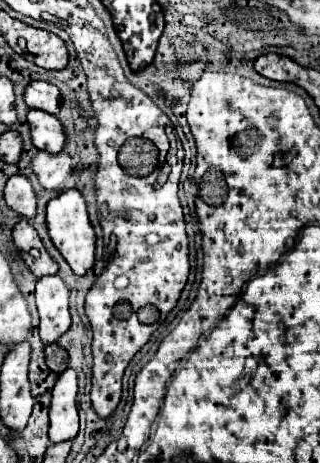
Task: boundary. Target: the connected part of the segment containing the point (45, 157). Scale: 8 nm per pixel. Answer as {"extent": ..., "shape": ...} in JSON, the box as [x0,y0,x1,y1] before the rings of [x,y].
{"extent":[31,151,71,191],"shape":[[[39,151],[31,161],[31,169],[45,189],[61,191],[65,175],[71,171],[71,157],[67,153],[51,155],[51,153]]]}

